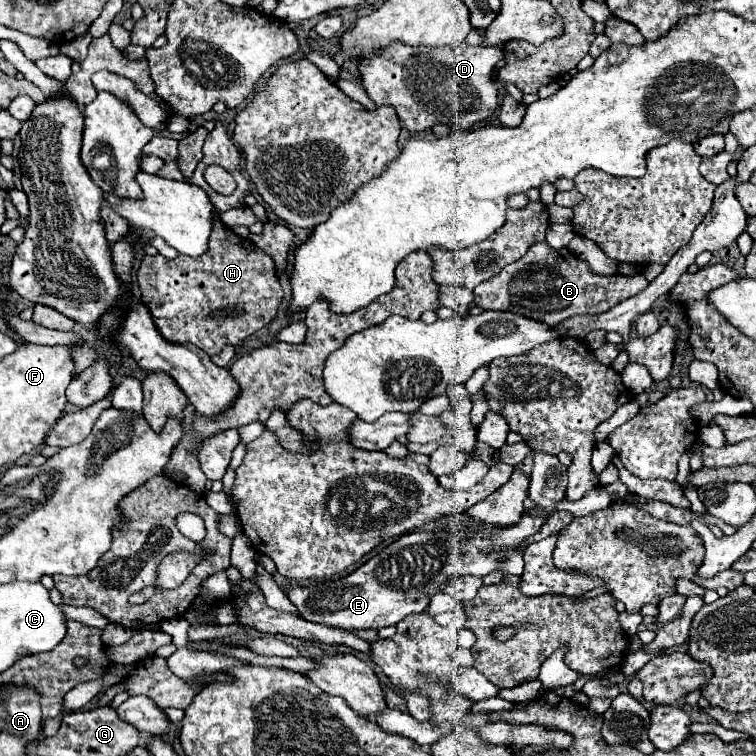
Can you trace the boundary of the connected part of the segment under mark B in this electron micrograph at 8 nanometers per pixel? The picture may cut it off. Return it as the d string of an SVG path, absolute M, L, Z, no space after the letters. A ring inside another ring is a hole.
M537 242L533 248L515 264L503 268L503 272L483 284L475 292L475 304L483 310L505 310L515 312L531 320L539 320L547 326L557 326L559 322L575 314L599 314L617 306L619 302L639 294L647 288L647 278L643 274L635 276L603 276L589 270L583 260L573 256L567 248L555 250L547 242Z

